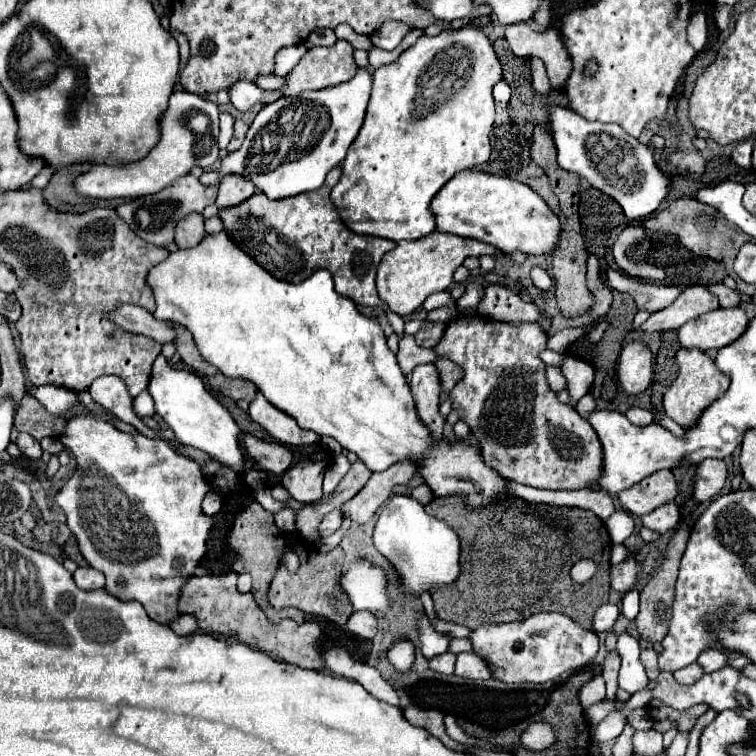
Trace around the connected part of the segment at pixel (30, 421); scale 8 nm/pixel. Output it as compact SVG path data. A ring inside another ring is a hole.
M29 394L23 396L23 400L21 400L19 408L17 408L17 414L15 414L15 428L19 432L31 434L37 440L41 440L45 436L61 438L63 430L65 430L65 424L67 424L67 418L61 420L61 418L53 416L51 412L45 410L43 404L39 404Z

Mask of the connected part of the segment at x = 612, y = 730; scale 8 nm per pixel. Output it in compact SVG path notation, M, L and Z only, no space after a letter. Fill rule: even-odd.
M613 712L609 718L605 718L603 722L599 722L599 726L593 728L593 738L595 738L597 742L613 740L613 738L617 738L617 736L621 734L625 722L627 722L627 720L625 720L621 714Z

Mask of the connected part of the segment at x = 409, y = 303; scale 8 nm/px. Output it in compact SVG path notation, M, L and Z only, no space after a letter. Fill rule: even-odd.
M437 230L431 236L413 242L397 242L397 248L383 256L377 270L379 298L389 306L391 312L407 316L411 314L411 310L419 308L427 296L447 290L453 282L455 268L461 266L467 256L481 256L481 254L499 254L499 252L493 246L483 244L479 240L469 240Z

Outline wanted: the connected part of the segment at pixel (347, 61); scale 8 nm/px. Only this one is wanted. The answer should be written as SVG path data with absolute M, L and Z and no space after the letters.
M337 40L331 48L311 48L301 58L301 62L289 72L289 84L283 88L283 94L285 96L297 96L305 90L323 90L323 88L329 88L329 86L349 82L357 72L353 52L355 52L355 48L345 40Z

